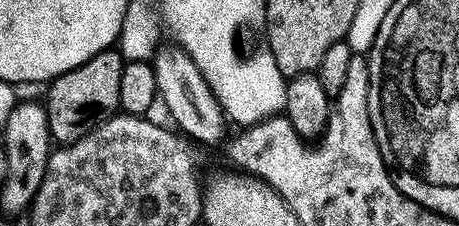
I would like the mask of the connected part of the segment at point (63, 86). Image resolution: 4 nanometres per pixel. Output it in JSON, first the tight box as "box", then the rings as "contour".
{"box":[44,49,123,144],"contour":[[[107,49],[96,53],[96,57],[92,57],[84,65],[52,80],[49,84],[50,92],[47,93],[46,99],[44,98],[44,106],[48,113],[50,138],[55,144],[74,143],[98,126],[103,119],[110,118],[119,110],[123,62],[121,50]]]}

